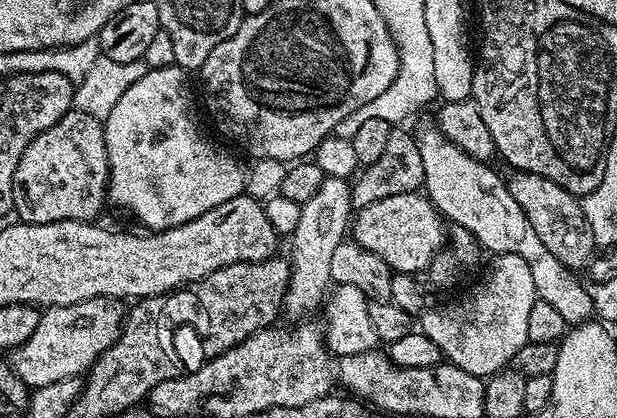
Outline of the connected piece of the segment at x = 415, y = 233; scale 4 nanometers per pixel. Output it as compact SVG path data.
M410 191L373 205L358 208L353 219L353 239L369 253L377 253L381 261L390 265L392 272L418 276L426 272L438 251L445 246L445 220L426 194Z

